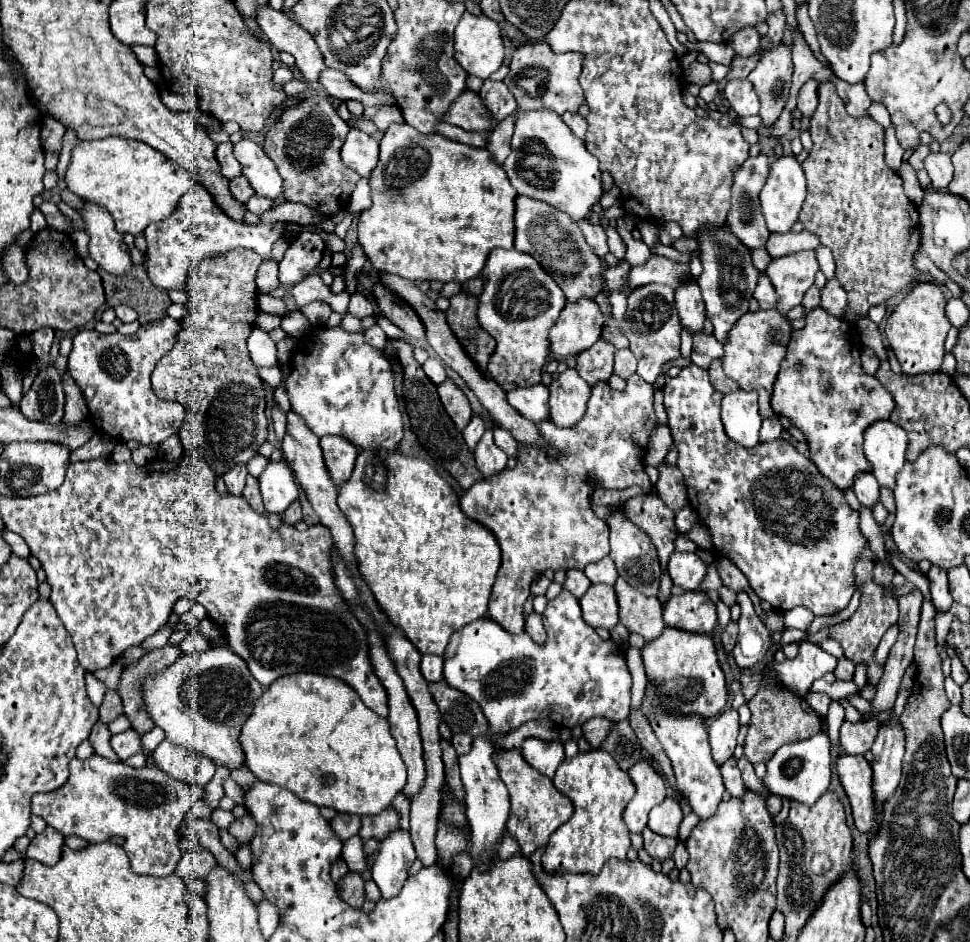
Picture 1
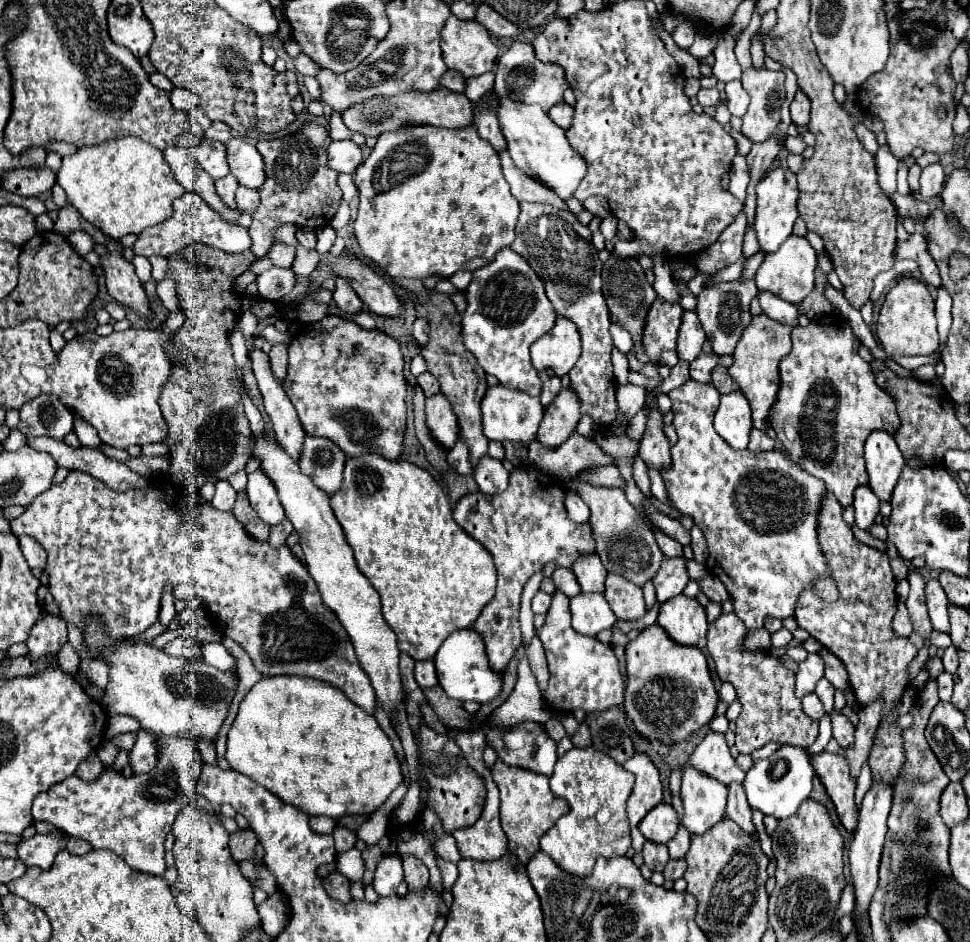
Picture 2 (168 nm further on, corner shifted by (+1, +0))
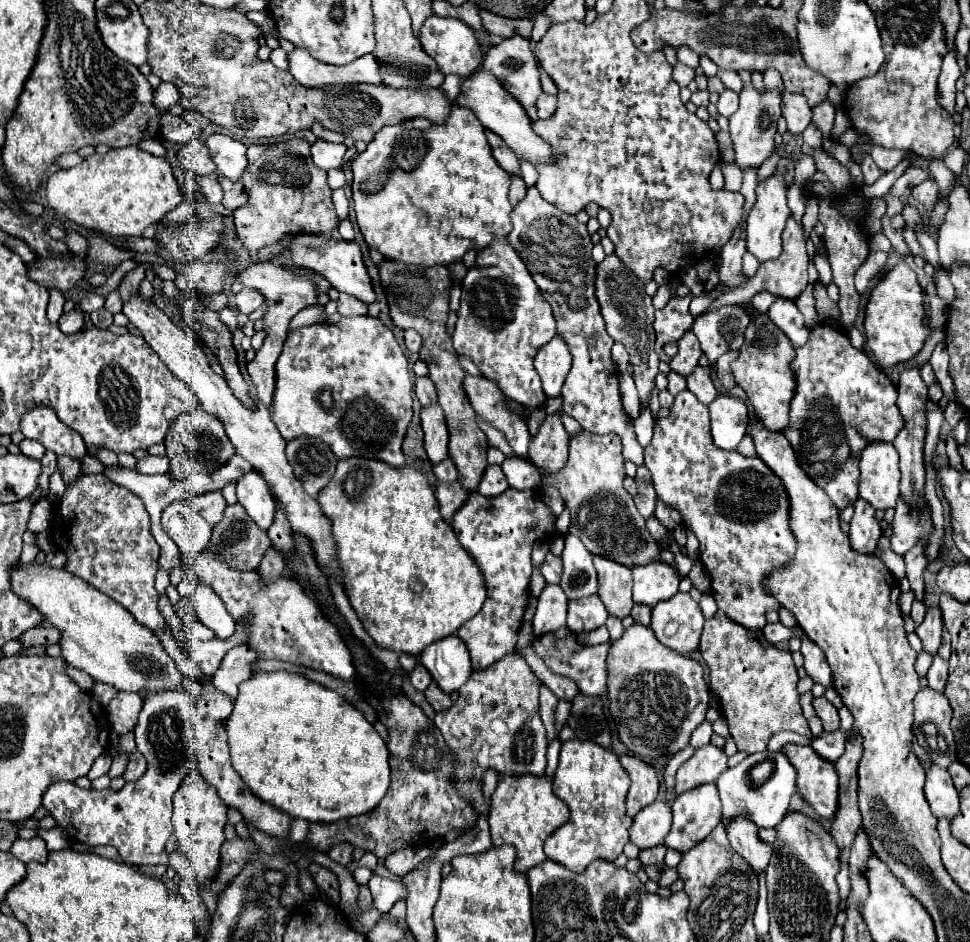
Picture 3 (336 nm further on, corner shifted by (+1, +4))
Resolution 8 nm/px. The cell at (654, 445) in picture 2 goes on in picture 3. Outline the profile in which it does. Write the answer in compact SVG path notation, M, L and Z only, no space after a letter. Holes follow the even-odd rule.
M611 254L601 264L597 264L597 276L595 276L595 296L601 306L601 316L605 318L607 332L613 340L625 344L629 352L629 362L633 366L633 380L639 390L641 402L649 402L649 392L655 388L655 376L659 358L653 348L655 344L655 332L653 332L653 318L655 308L651 302L651 296L645 294L645 284L623 266L623 262Z

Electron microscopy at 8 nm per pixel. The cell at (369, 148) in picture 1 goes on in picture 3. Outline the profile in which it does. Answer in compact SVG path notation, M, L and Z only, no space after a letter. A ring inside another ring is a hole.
M315 140L311 144L311 158L317 168L331 170L331 168L341 168L343 164L343 154L347 152L345 144L331 144L325 140Z

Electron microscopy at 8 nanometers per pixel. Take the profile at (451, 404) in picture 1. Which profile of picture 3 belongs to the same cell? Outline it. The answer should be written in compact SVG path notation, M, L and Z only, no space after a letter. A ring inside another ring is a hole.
M433 404L421 410L421 426L425 432L425 452L429 456L429 462L439 464L439 460L445 460L449 456L447 452L449 432L439 404Z

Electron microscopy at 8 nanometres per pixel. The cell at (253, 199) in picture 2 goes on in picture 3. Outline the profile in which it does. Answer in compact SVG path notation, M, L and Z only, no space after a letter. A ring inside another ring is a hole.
M217 176L217 180L219 180L221 188L223 188L223 202L221 202L221 204L223 204L229 212L233 212L235 208L247 204L247 194L245 194L245 190L243 190L243 184L231 182L231 180L223 178L223 176Z

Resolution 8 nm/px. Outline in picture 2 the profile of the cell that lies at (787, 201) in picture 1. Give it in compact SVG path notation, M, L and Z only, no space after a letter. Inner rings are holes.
M775 168L763 176L763 180L757 184L757 214L755 214L755 232L761 244L761 250L767 254L777 252L777 248L791 236L791 228L795 220L799 218L797 214L797 198L799 198L799 188L797 188L797 178L789 168Z

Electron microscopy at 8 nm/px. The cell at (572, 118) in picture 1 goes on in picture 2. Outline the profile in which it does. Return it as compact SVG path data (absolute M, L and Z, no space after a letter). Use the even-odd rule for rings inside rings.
M561 102L561 104L557 104L557 106L553 106L551 110L549 110L549 116L551 116L551 120L557 124L557 126L561 126L561 128L571 128L571 124L573 124L573 114L575 114L575 110L573 110L573 106L569 106L567 102Z

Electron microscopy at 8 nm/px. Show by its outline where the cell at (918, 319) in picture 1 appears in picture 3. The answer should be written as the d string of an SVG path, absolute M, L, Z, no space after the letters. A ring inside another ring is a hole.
M905 262L895 264L871 290L865 306L865 338L879 366L891 368L899 362L907 362L923 348L923 342L931 332L931 328L923 324L923 312L923 292L915 272Z

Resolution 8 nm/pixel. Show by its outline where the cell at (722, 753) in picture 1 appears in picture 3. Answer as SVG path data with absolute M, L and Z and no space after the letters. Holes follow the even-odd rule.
M707 744L695 752L693 758L689 758L675 774L675 796L697 788L707 782L715 782L721 772L727 770L727 754L713 746Z

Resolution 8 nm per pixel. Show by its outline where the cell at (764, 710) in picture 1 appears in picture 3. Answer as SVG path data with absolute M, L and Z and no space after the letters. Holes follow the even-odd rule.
M717 612L713 618L705 620L699 642L701 656L709 666L709 690L719 700L721 714L729 724L737 748L749 754L763 752L769 738L781 730L813 738L801 714L797 694L799 676L791 652L779 650L759 636L763 636L763 632L733 624L723 612Z

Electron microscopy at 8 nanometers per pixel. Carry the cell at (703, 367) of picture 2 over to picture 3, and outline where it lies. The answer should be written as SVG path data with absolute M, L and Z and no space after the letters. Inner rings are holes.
M697 366L691 376L687 376L687 390L695 394L695 398L703 404L711 404L717 396L717 390L711 382L711 368Z

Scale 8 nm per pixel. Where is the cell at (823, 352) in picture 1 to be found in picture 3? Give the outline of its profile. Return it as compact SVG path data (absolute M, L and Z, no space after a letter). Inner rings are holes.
M819 324L811 330L809 342L797 348L797 356L791 362L791 368L797 378L795 398L791 402L791 424L783 430L787 440L791 442L799 466L805 474L827 492L837 510L843 510L849 504L855 504L859 494L859 456L863 448L871 442L893 442L897 432L903 428L903 418L899 416L899 408L895 406L897 388L893 382L869 360L869 356L851 346L849 336L837 328L827 324Z

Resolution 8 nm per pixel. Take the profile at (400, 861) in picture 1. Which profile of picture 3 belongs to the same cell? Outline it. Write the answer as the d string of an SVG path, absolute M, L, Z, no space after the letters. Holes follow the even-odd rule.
M375 874L375 876L371 876L367 886L373 894L373 906L383 914L389 912L395 902L407 898L405 880L391 880L391 878L383 878L383 876Z

